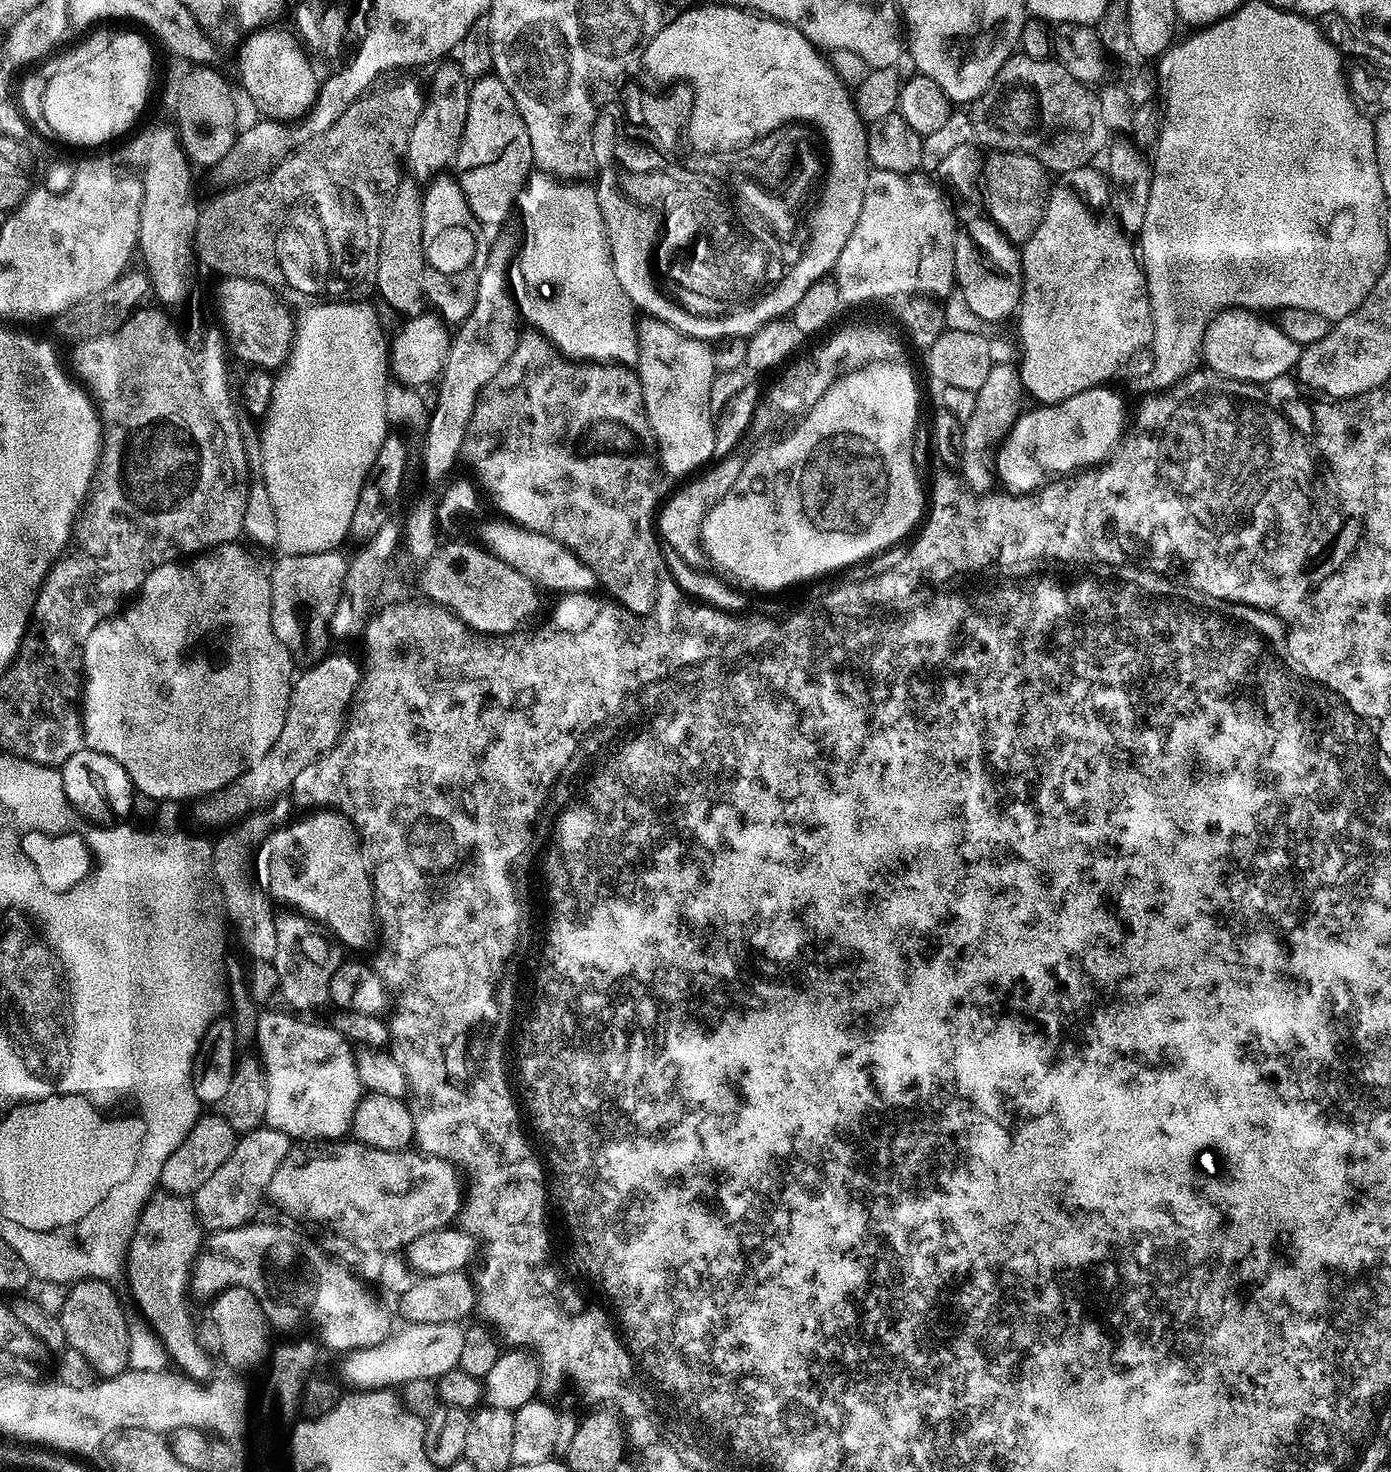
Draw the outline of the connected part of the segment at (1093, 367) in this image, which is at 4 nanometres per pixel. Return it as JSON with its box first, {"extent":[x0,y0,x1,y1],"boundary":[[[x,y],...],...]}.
{"extent":[1015,167,1154,406],"boundary":[[[1095,167],[1075,168],[1069,172],[1059,173],[1060,180],[1051,185],[1048,193],[1048,206],[1044,211],[1044,218],[1038,230],[1034,232],[1032,237],[1023,241],[1022,251],[1020,254],[1020,265],[1022,266],[1022,274],[1024,275],[1024,285],[1020,291],[1020,306],[1018,309],[1018,319],[1015,321],[1016,328],[1020,331],[1020,364],[1018,363],[1018,371],[1020,373],[1020,386],[1025,393],[1028,392],[1033,396],[1035,403],[1040,406],[1050,404],[1060,404],[1066,398],[1070,398],[1074,394],[1078,394],[1082,390],[1090,390],[1091,388],[1099,388],[1107,385],[1108,380],[1120,367],[1127,365],[1131,361],[1132,355],[1138,350],[1149,347],[1152,343],[1152,335],[1154,334],[1154,322],[1152,321],[1152,307],[1150,306],[1150,298],[1148,297],[1148,283],[1144,277],[1143,267],[1138,259],[1137,249],[1134,247],[1133,241],[1129,239],[1125,232],[1116,223],[1111,215],[1108,216],[1104,212],[1092,212],[1092,188],[1096,192],[1100,192],[1106,188],[1106,180],[1103,175],[1100,176],[1095,172]]]}

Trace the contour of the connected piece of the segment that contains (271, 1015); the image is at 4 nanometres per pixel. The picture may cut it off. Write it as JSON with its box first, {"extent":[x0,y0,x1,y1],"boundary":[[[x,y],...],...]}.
{"extent":[255,1011,362,1142],"boundary":[[[261,1011],[256,1018],[255,1051],[266,1074],[264,1124],[274,1130],[282,1130],[296,1142],[339,1141],[349,1135],[354,1112],[362,1095],[362,1085],[356,1069],[356,1052],[335,1026],[328,1025],[327,1028],[324,1024],[311,1024],[308,1018],[284,1012]]]}

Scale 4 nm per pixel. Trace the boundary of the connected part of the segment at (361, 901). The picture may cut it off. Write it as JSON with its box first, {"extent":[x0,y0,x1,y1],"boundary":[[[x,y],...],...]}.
{"extent":[254,810,378,948],"boundary":[[[335,810],[309,812],[312,813],[301,820],[293,819],[278,828],[273,828],[264,837],[254,852],[254,879],[266,893],[269,901],[277,905],[285,904],[286,907],[292,908],[288,910],[317,925],[325,924],[348,948],[364,948],[371,940],[373,943],[378,932],[378,921],[374,915],[372,877],[360,847],[360,837],[356,835],[356,828],[351,820],[341,812]]]}

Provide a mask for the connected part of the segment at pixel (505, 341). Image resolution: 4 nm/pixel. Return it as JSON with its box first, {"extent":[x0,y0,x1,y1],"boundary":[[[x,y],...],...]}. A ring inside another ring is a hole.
{"extent":[436,245,519,395],"boundary":[[[493,245],[489,249],[487,264],[476,287],[476,302],[470,316],[461,323],[453,333],[449,343],[448,356],[444,361],[444,368],[440,373],[436,388],[441,392],[474,392],[477,395],[489,384],[490,380],[509,361],[510,355],[516,349],[519,340],[516,332],[516,320],[518,321],[518,308],[514,298],[510,296],[508,286],[508,254],[500,246]]]}

